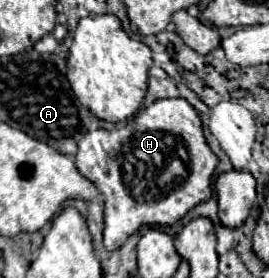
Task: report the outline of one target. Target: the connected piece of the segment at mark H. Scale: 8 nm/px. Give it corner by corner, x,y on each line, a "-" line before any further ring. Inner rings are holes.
165,98
153,102
149,108
137,112
123,128
117,130
95,130
87,132
79,142
79,152
75,166
77,170
91,180
105,198
105,230
103,244
105,248
117,250
125,240
135,234
145,224
155,226
173,226
177,224
191,208
211,198
211,178
219,158
209,148
203,136
203,124
199,112
183,98

